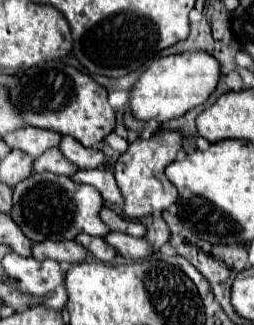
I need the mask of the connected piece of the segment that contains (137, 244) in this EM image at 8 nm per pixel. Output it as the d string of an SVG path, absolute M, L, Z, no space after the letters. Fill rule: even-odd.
M110 232L104 240L110 246L114 246L118 250L118 254L124 258L140 260L140 258L146 258L154 252L154 246L146 238L132 238L132 236L122 234L122 232Z

